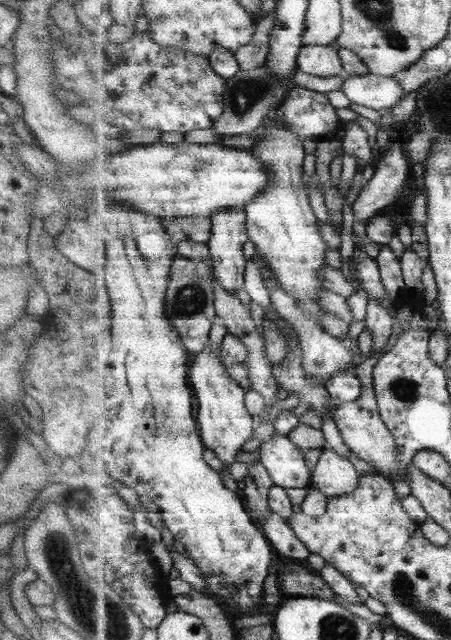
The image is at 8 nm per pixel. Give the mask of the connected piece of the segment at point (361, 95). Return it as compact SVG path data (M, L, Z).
M370 73L366 76L346 77L343 92L354 104L361 104L379 112L386 112L406 98L404 84L396 78Z

